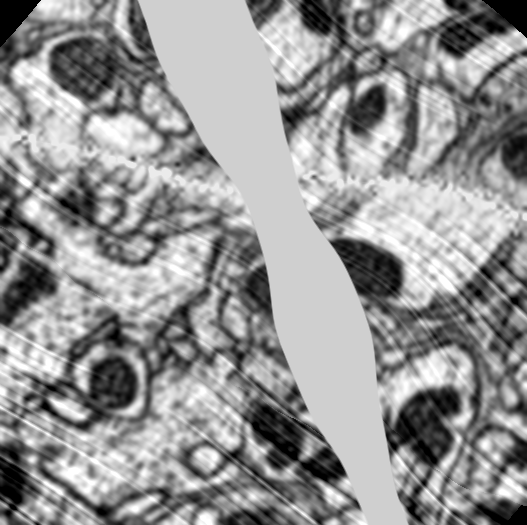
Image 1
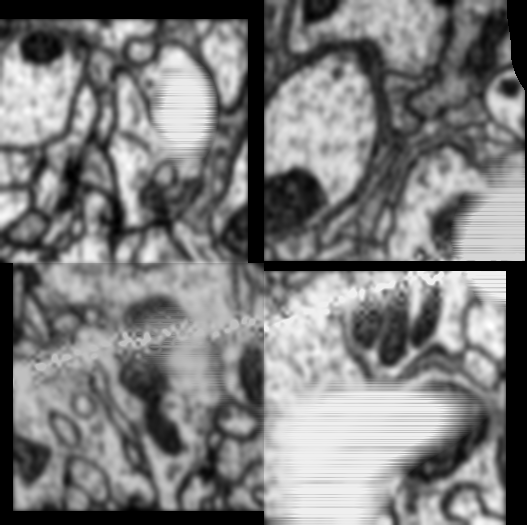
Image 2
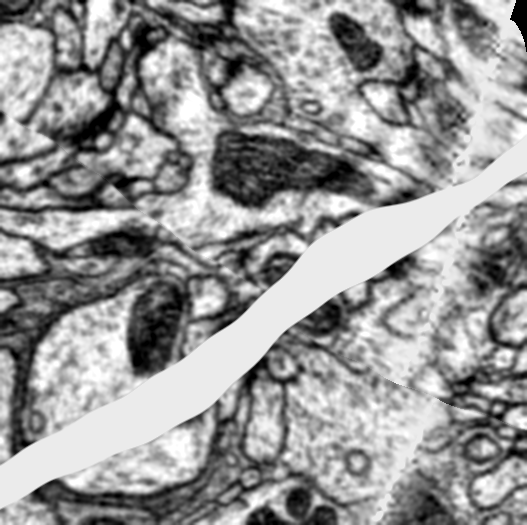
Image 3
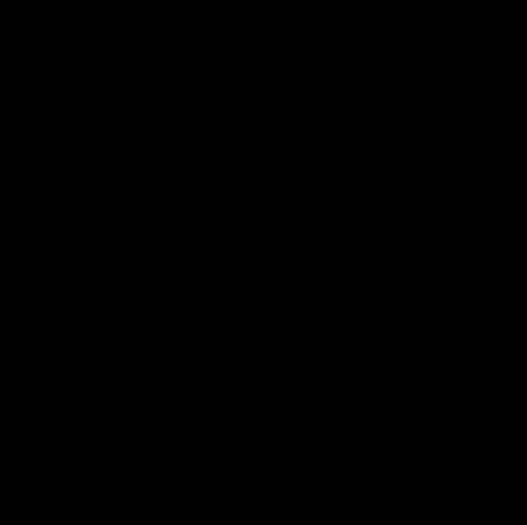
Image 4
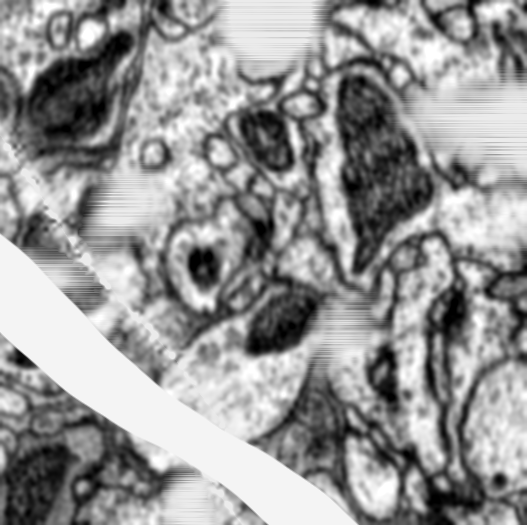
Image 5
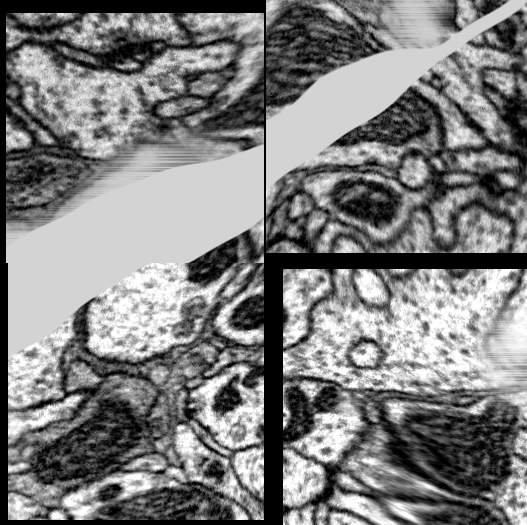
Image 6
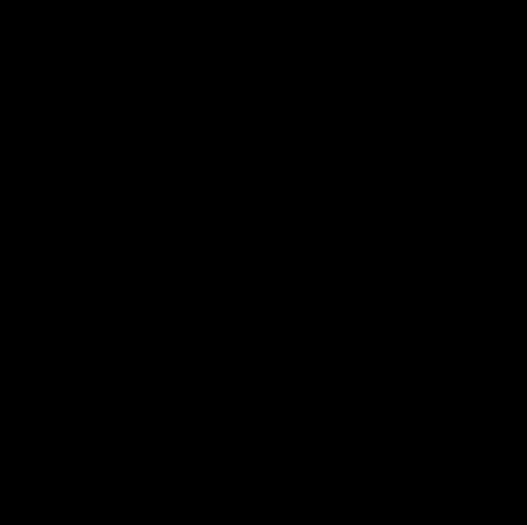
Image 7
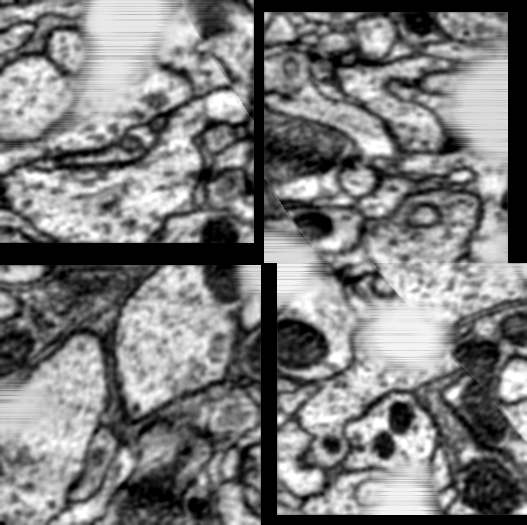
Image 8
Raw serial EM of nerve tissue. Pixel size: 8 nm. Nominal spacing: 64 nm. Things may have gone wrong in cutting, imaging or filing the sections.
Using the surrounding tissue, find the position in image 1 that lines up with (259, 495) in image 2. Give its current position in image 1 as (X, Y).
(41, 465)

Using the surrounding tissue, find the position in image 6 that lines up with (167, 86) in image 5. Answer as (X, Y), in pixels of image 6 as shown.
(439, 359)

